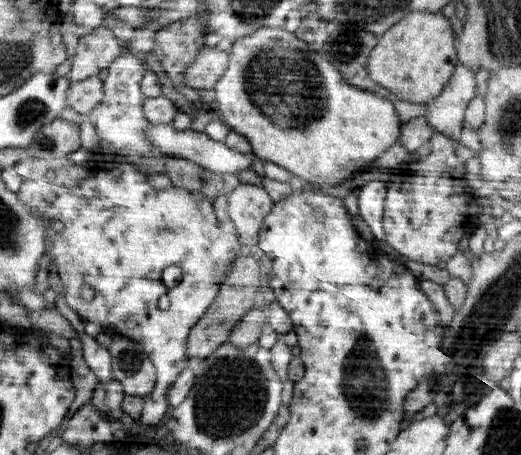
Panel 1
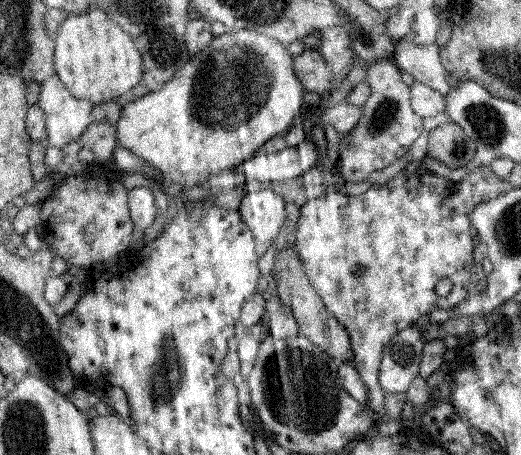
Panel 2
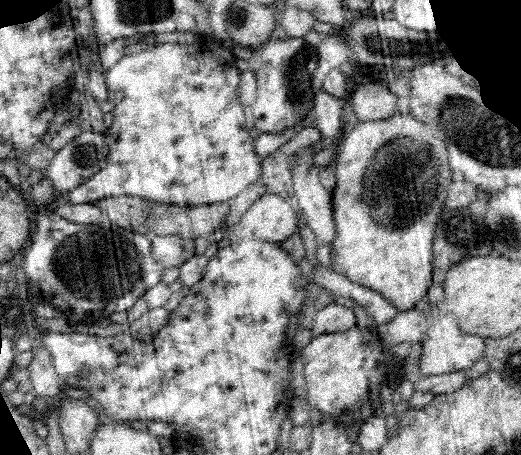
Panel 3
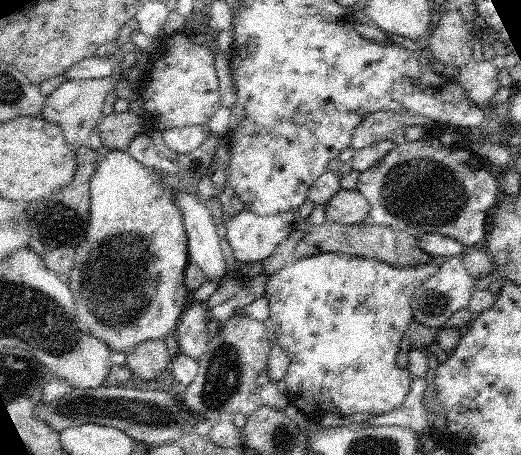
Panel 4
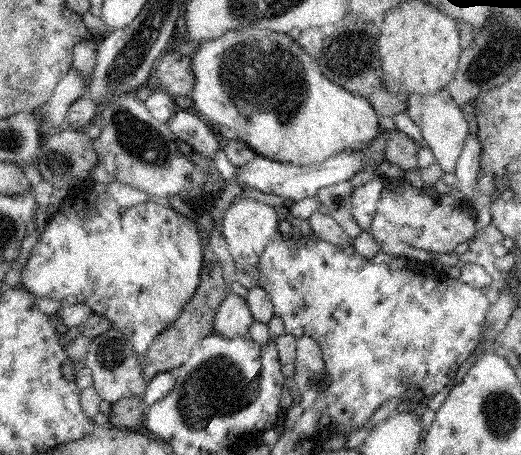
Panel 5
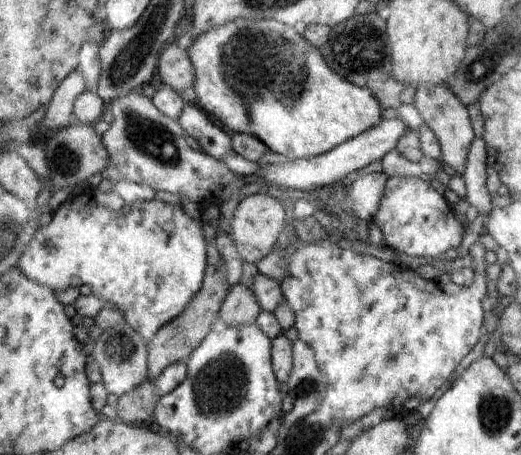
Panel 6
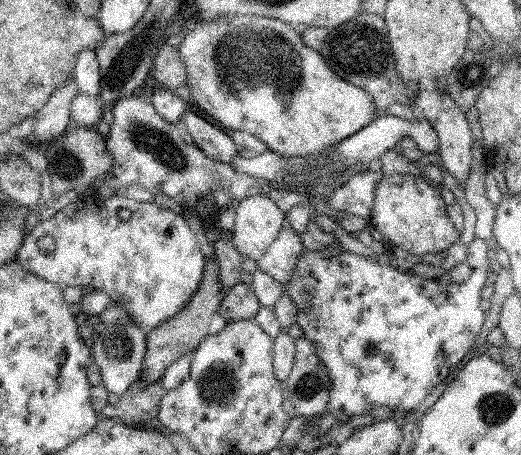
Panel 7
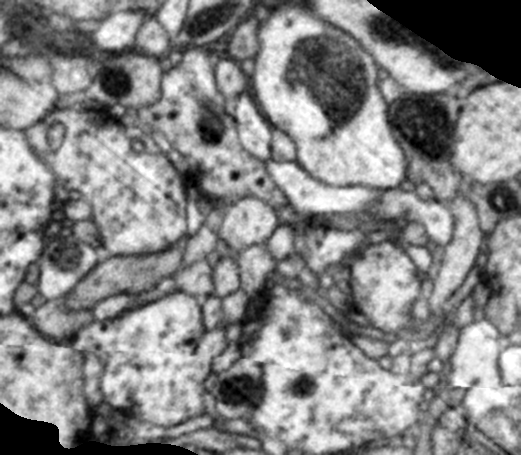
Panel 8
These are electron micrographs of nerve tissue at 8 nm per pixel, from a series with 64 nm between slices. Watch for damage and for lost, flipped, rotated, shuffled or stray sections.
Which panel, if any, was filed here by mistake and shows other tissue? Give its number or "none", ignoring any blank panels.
none

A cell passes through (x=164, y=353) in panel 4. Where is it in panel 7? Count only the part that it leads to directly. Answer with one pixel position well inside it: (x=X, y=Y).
(x=170, y=72)

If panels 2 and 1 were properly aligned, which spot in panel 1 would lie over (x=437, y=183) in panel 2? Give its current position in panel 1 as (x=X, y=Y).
(x=73, y=178)

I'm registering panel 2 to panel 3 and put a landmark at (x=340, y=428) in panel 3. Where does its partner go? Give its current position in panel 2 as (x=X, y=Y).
(x=45, y=247)

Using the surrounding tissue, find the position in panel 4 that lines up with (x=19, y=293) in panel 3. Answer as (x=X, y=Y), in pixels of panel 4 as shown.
(x=503, y=165)

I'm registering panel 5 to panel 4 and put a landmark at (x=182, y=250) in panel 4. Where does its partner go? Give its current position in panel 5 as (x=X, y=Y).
(x=268, y=154)

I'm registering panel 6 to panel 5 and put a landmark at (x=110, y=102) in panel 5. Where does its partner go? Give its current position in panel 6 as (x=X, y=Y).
(x=117, y=95)

